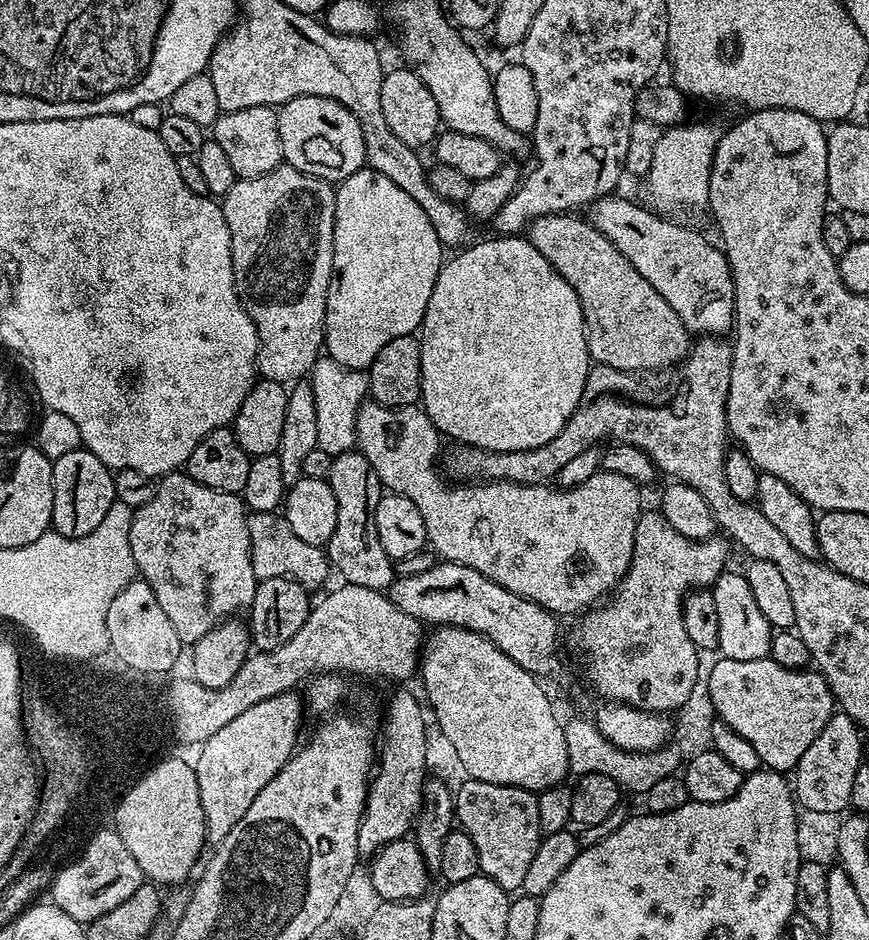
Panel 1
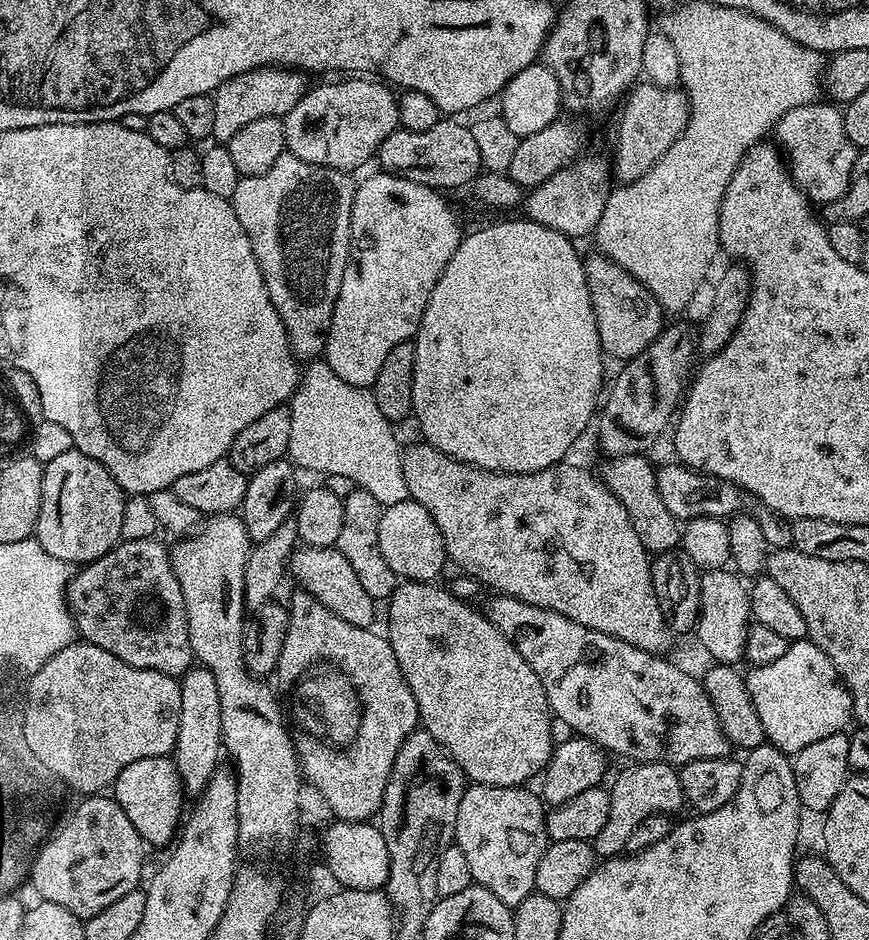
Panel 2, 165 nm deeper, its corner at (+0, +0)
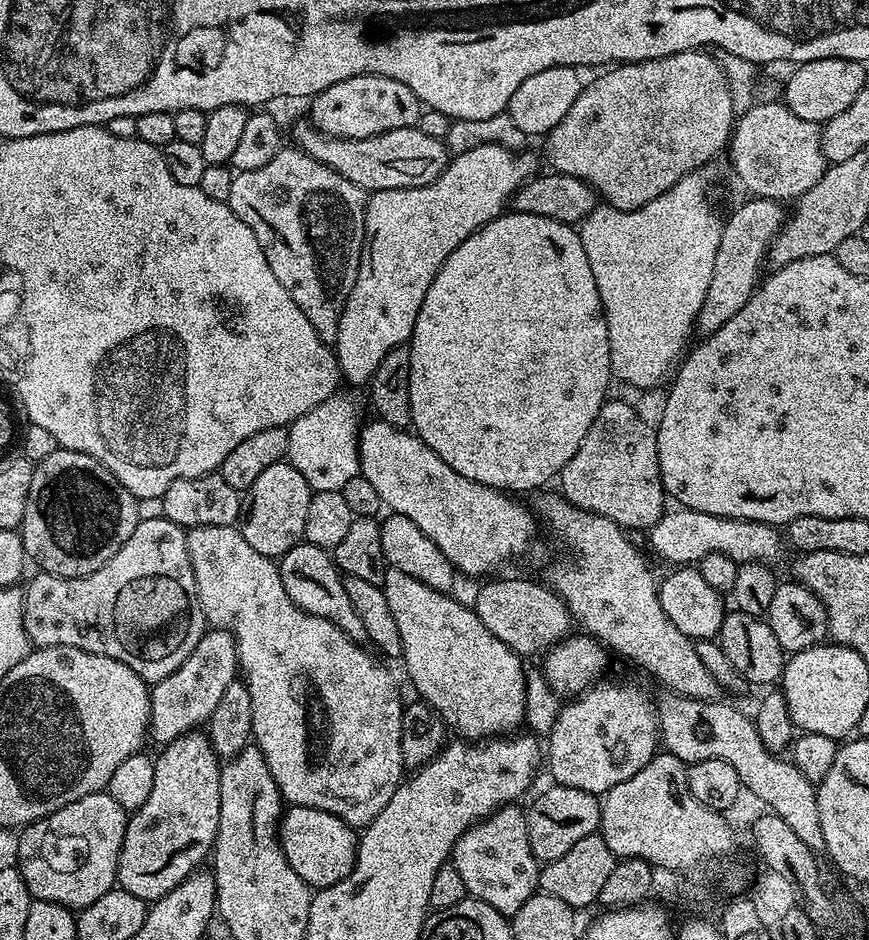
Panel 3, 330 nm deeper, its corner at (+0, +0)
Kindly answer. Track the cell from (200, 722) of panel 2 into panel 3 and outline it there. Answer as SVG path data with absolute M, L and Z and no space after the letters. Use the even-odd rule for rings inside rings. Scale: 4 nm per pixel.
M203 731L187 732L172 744L165 744L159 749L160 757L154 760L154 786L150 798L131 813L118 858L116 883L134 898L151 902L170 894L174 886L181 884L191 872L197 871L200 864L209 859L216 846L218 834L218 806L220 805L220 770L221 757L217 756Z

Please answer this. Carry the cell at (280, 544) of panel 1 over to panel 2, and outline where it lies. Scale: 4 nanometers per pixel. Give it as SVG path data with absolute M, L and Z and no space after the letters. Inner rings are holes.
M334 546L330 548L297 547L290 559L290 576L291 579L293 576L300 583L297 585L303 591L318 598L318 602L322 602L326 610L334 610L338 618L363 628L372 628L375 625L377 601L372 600L370 594L366 594L358 574L354 574L350 562L346 562L346 558L342 558L342 554Z

